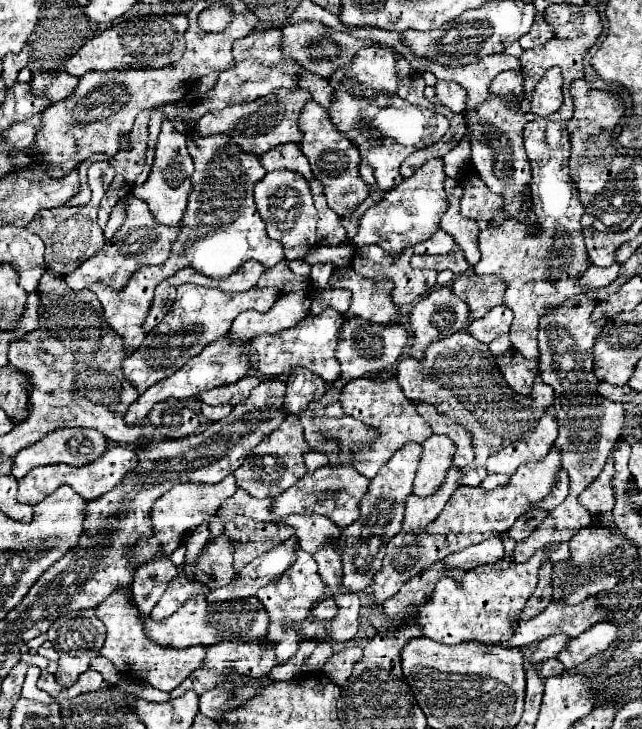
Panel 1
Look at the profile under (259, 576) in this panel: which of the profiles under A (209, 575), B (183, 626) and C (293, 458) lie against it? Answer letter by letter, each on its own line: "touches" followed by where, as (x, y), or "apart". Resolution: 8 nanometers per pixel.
A: touches (224, 585)
B: touches (229, 600)
C: apart

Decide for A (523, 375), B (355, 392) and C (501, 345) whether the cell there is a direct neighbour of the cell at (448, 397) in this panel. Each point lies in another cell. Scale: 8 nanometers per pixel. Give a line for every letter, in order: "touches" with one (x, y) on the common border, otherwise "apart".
A: touches (510, 385)
B: touches (402, 391)
C: touches (490, 351)

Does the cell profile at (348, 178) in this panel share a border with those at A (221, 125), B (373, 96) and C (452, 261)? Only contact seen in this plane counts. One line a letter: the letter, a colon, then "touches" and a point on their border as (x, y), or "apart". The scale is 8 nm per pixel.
A: touches (297, 121)
B: touches (344, 134)
C: apart

